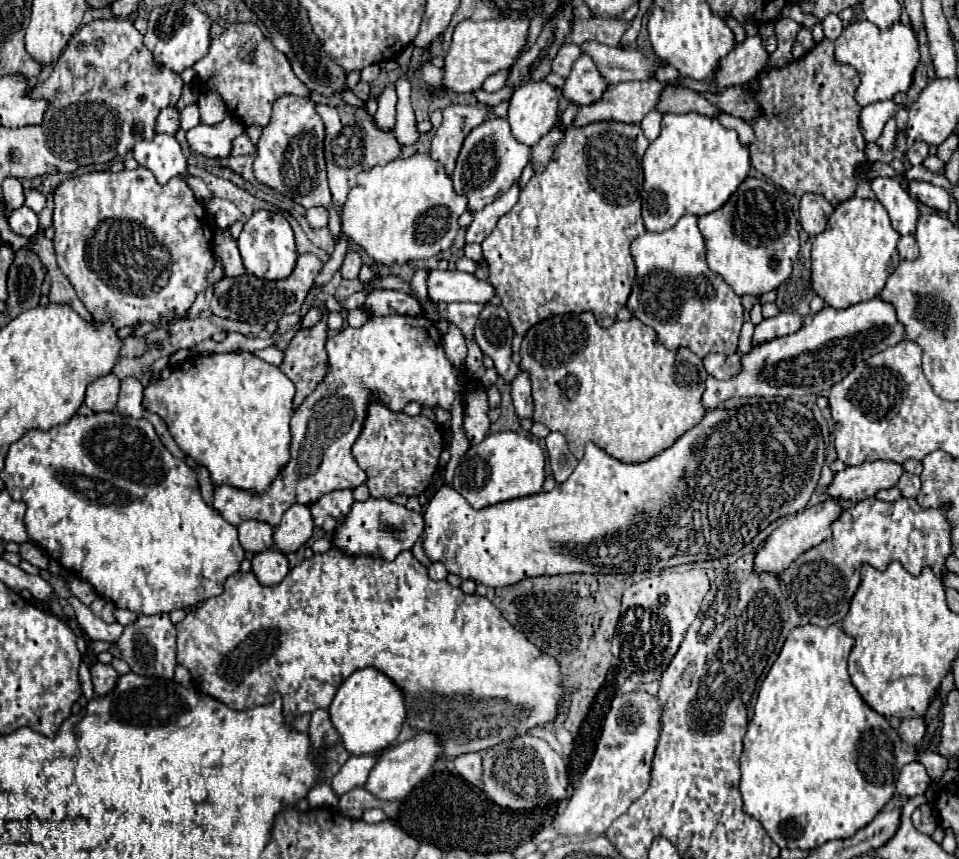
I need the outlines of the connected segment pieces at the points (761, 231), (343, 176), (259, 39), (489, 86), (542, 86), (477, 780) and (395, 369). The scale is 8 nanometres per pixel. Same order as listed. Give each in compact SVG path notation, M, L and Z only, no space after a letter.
M746 177L742 185L732 193L728 203L704 217L698 219L698 227L706 237L706 259L708 267L722 275L724 281L734 289L736 295L762 295L766 291L776 289L784 283L792 273L792 263L798 255L798 219L794 217L788 193L766 179Z
M316 105L320 117L326 125L326 139L324 139L324 153L326 153L326 165L328 165L328 183L332 191L334 207L340 211L340 207L346 203L348 191L354 189L358 173L372 169L376 165L386 165L388 161L396 159L400 155L400 143L392 137L392 133L384 133L376 129L374 119L366 113L366 109L356 107L328 107L328 105Z
M254 23L232 25L218 39L212 39L208 55L196 61L194 71L208 89L216 89L222 95L228 111L246 127L254 123L266 127L272 117L272 103L278 97L288 93L302 97L310 95L304 83L294 75L286 55L276 51L272 41L264 37Z
M502 71L502 73L494 73L494 75L490 75L490 77L484 81L482 89L488 91L488 93L492 93L492 91L500 91L500 89L506 85L506 77L508 77L506 71Z
M546 81L514 91L508 109L512 135L524 145L536 145L558 123L558 91Z
M466 753L466 755L460 755L454 759L454 769L460 777L464 777L468 783L472 785L482 785L482 765L480 761L476 759L482 759L480 753Z
M390 315L390 317L370 317L360 329L342 329L336 337L328 339L326 343L328 351L328 373L318 383L314 393L302 401L302 405L294 411L290 427L292 427L292 443L290 463L280 471L276 481L270 485L268 493L264 495L252 495L248 491L220 485L214 491L214 509L234 527L238 527L246 519L256 519L270 523L272 527L278 525L282 515L296 503L300 505L312 505L322 495L336 491L336 489L356 489L358 485L364 485L366 473L358 467L358 463L352 457L352 445L358 441L362 433L362 425L366 421L366 413L370 407L370 401L380 401L390 411L400 413L404 407L412 401L426 405L430 409L446 409L452 411L452 403L458 395L476 389L476 383L466 375L464 369L458 369L444 353L442 347L442 335L436 329L436 323L424 315L410 317L410 315Z

